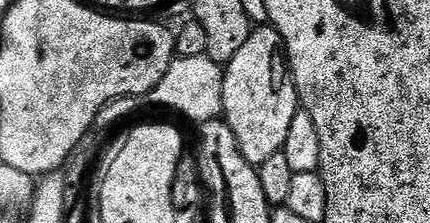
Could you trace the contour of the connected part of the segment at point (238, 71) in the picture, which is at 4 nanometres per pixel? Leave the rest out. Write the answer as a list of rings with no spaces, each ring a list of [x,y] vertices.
[[[270,24],[252,28],[241,51],[224,68],[221,114],[233,135],[237,135],[237,147],[241,147],[241,155],[250,165],[257,167],[283,152],[293,115],[300,109],[299,92],[295,90],[281,35]]]

